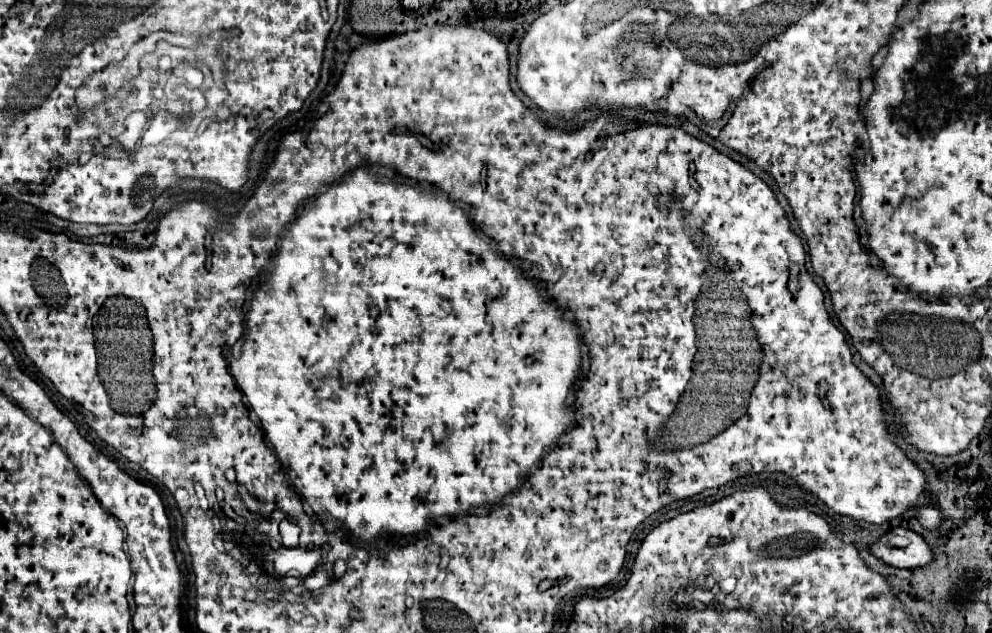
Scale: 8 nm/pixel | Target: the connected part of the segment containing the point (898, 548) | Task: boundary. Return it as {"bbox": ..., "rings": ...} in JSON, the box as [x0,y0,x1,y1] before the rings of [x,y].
{"bbox":[868,527,934,569],"rings":[[[892,527],[886,535],[868,545],[868,549],[886,565],[898,569],[916,569],[934,559],[926,541],[918,533],[904,527]]]}

